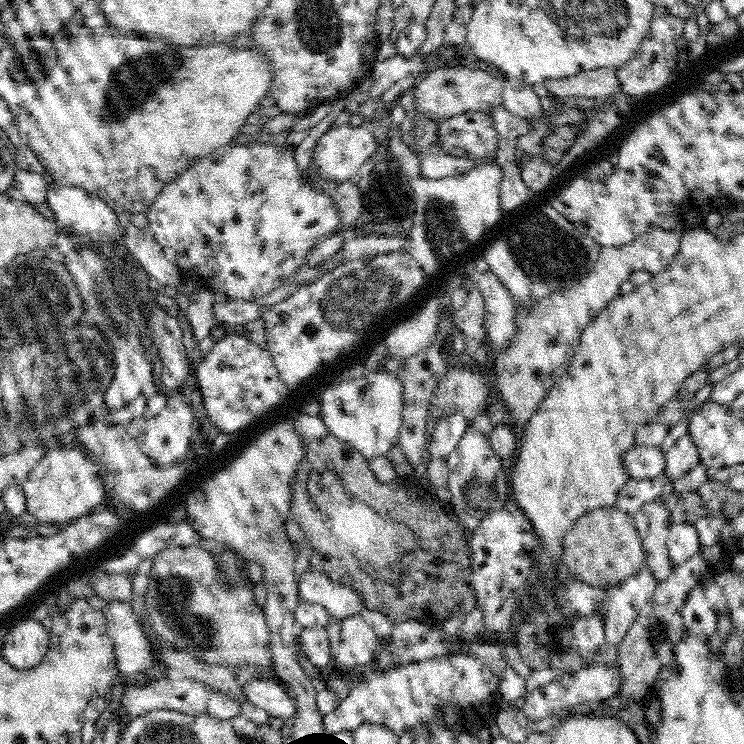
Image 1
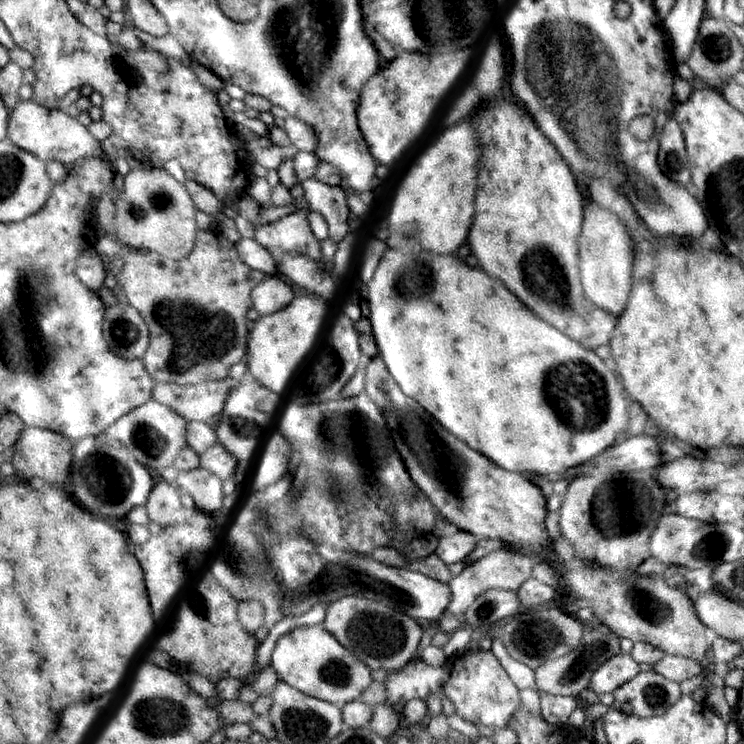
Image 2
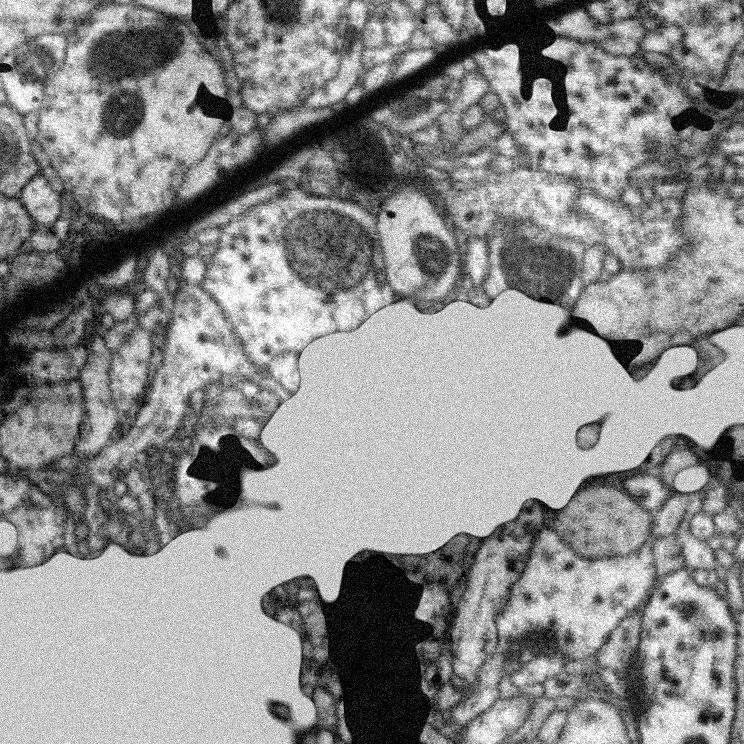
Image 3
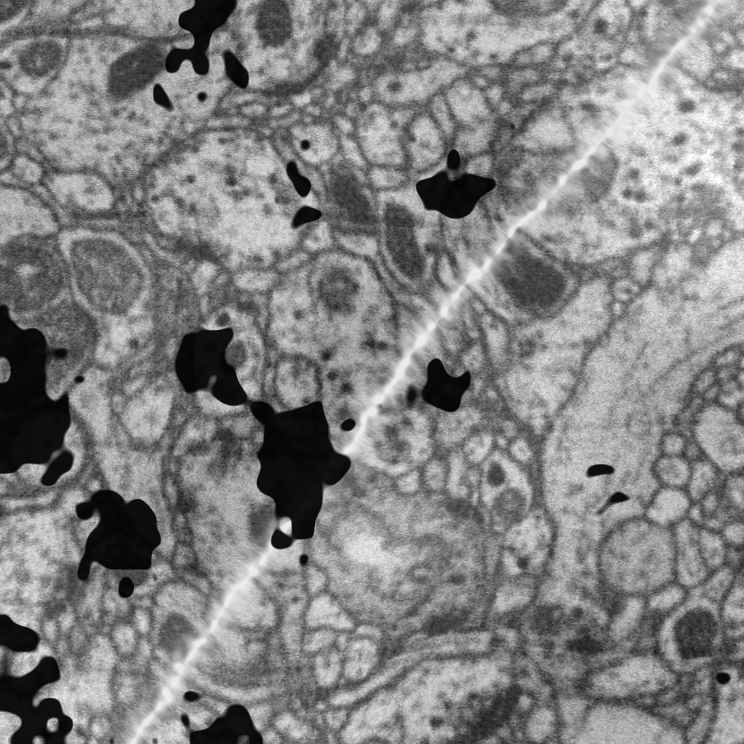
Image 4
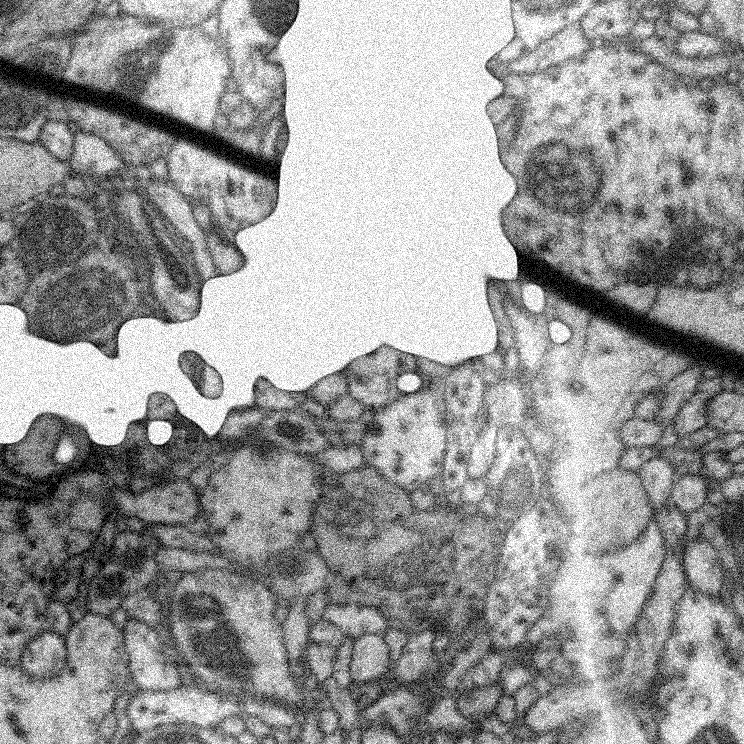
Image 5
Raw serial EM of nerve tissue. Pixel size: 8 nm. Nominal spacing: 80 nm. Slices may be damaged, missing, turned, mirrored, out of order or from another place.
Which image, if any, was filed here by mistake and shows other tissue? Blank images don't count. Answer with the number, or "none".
2

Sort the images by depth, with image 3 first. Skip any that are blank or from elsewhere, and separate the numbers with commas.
3, 5, 1, 4

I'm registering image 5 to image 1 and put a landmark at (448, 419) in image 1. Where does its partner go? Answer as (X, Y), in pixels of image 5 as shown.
(487, 436)

